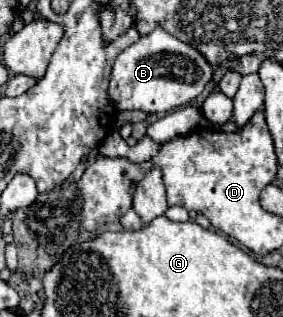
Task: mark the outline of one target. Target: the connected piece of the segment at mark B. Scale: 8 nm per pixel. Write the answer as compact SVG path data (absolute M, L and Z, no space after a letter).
M156 27L116 57L110 81L110 99L118 111L140 109L146 113L170 113L196 99L210 79L212 65L196 47L174 39L168 31Z

